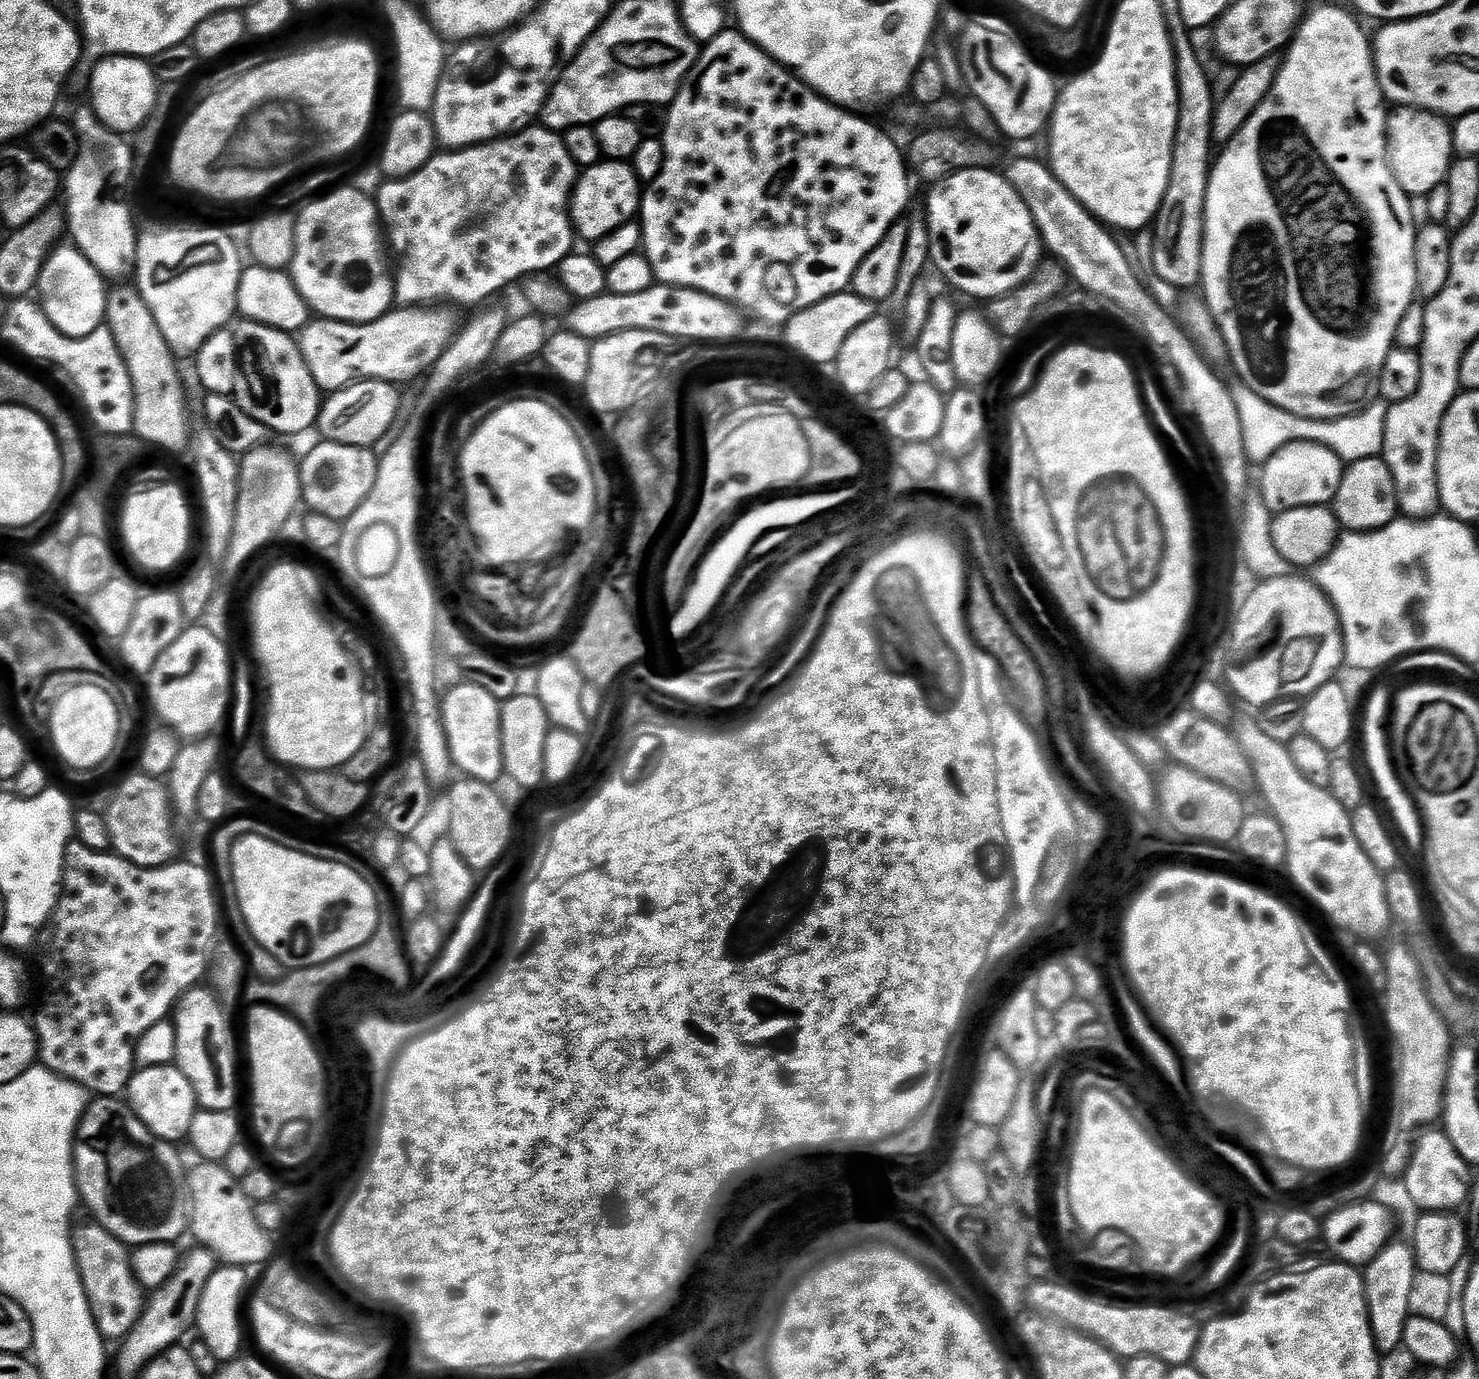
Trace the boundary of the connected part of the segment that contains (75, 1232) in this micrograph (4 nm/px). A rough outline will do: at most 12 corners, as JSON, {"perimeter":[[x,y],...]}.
{"perimeter":[[99,1222],[72,1229],[76,1269],[105,1341],[136,1325],[145,1289]]}

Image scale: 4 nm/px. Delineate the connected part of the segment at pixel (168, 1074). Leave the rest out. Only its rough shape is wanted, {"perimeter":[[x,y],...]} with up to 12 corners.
{"perimeter":[[172,1064],[140,1068],[126,1103],[165,1142],[183,1141],[198,1110]]}

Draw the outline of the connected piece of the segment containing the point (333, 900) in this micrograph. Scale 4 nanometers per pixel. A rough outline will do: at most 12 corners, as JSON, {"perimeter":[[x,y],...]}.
{"perimeter":[[267,834],[232,848],[252,940],[309,968],[361,948],[380,901]]}

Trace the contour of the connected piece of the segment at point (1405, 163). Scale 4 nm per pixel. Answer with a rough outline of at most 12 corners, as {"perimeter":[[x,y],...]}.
{"perimeter":[[1388,117],[1388,160],[1409,197],[1427,198],[1454,161],[1445,117]]}

